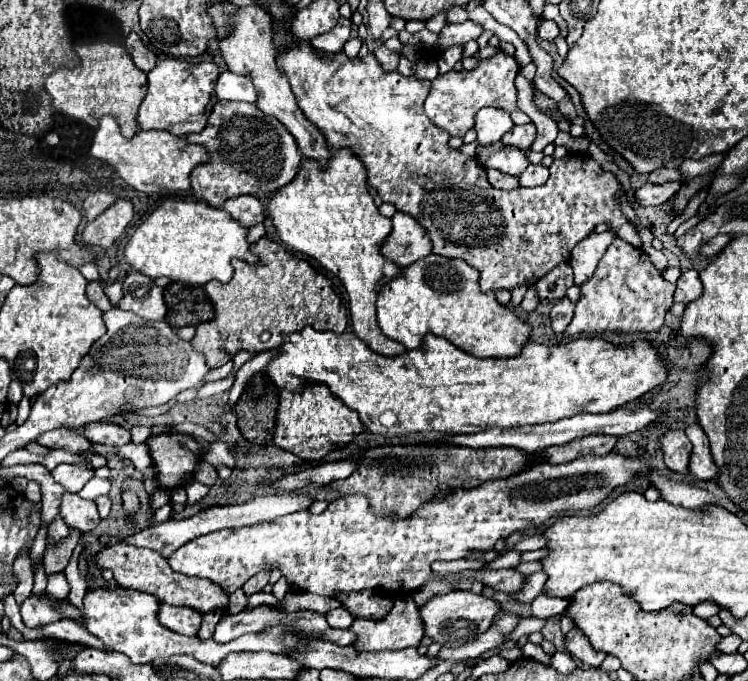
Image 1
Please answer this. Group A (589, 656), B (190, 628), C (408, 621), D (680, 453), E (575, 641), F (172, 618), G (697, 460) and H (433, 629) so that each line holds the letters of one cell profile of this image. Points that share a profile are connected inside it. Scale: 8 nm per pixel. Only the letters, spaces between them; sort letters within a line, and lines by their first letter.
A E
B F
C
D
G
H

